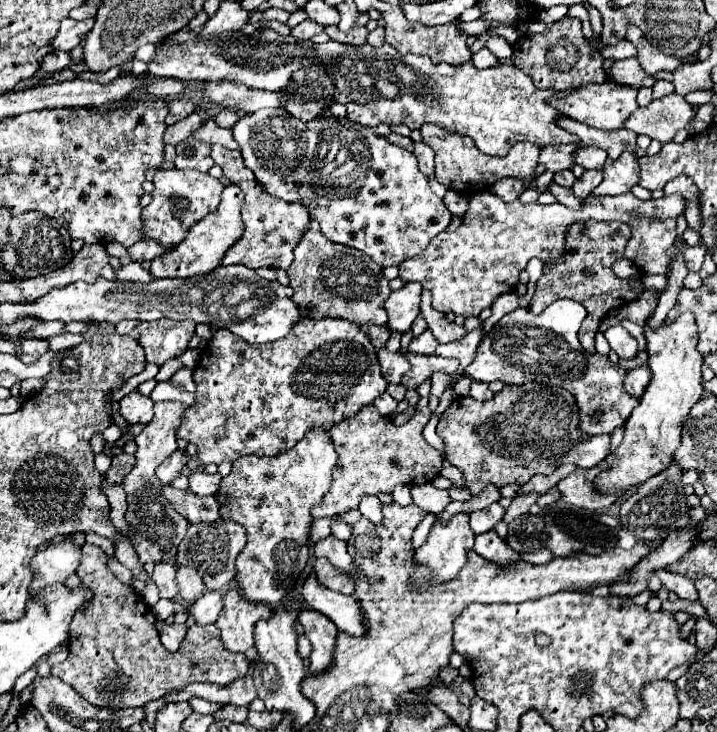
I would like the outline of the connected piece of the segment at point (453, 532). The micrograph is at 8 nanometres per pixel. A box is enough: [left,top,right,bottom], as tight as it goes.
[416,514,474,584]

